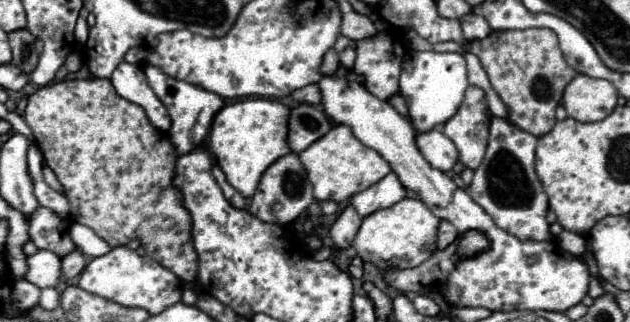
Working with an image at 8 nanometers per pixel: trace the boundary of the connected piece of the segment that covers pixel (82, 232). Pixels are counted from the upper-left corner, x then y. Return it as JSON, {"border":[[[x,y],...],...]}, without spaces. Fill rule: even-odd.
{"border":[[[73,224],[69,234],[71,234],[71,240],[77,244],[79,252],[83,252],[89,258],[103,256],[111,250],[111,246],[105,240],[101,240],[91,228],[87,228],[83,224]]]}

